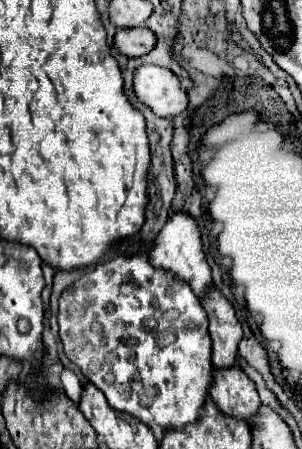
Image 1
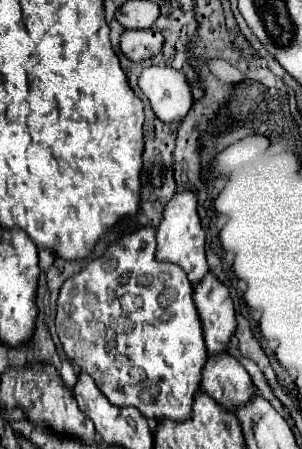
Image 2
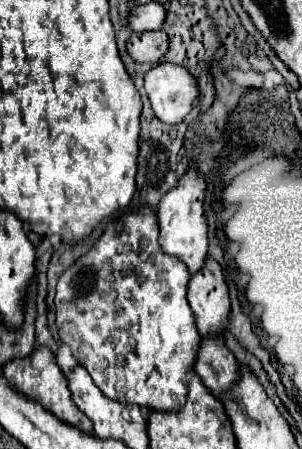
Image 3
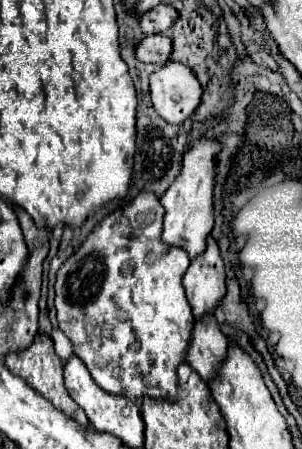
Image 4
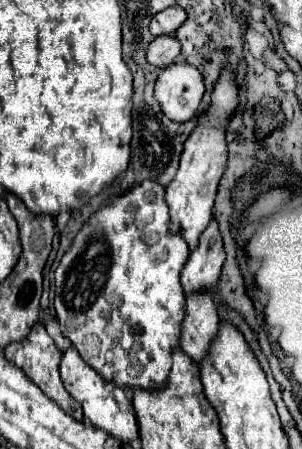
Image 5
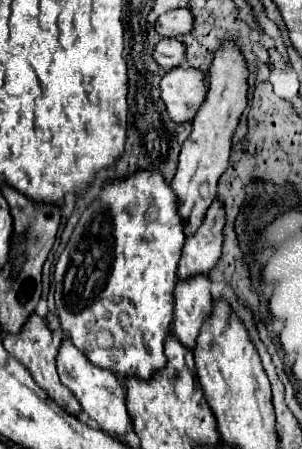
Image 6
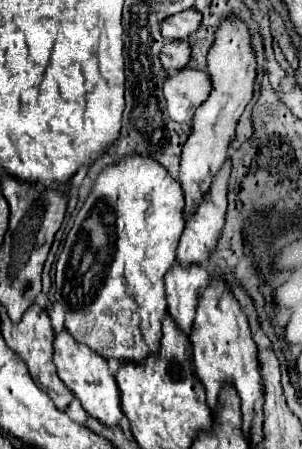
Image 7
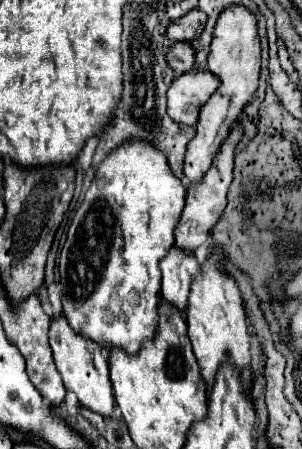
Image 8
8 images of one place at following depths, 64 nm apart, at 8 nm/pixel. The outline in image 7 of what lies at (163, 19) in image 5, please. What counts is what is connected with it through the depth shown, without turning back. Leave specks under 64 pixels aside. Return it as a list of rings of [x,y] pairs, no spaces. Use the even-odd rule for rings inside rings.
[[[190,8],[180,14],[172,14],[172,16],[164,18],[164,22],[160,24],[160,32],[162,32],[164,40],[180,40],[180,38],[188,38],[192,32],[196,32],[198,26],[200,26],[200,14],[194,12],[194,8]]]

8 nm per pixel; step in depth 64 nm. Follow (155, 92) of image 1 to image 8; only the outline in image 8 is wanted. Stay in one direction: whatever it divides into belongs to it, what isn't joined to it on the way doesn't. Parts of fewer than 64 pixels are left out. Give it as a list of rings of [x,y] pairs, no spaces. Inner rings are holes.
[[[190,70],[178,76],[166,96],[168,96],[168,116],[174,122],[194,126],[202,104],[218,88],[218,80],[208,70]]]

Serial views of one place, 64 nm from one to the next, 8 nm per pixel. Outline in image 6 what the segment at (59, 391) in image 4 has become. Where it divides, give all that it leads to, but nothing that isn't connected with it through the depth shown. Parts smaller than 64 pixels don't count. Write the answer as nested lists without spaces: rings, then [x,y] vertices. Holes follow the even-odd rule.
[[[34,314],[32,318],[28,318],[24,330],[16,336],[4,336],[4,348],[10,356],[14,356],[20,364],[24,364],[28,368],[28,372],[32,374],[34,382],[60,406],[64,408],[68,414],[72,416],[78,416],[82,412],[78,400],[72,396],[72,392],[68,392],[68,388],[64,388],[64,384],[60,382],[58,378],[58,372],[56,372],[56,356],[58,356],[58,348],[52,344],[52,332],[50,328],[46,326],[46,320],[42,320],[38,314]]]

